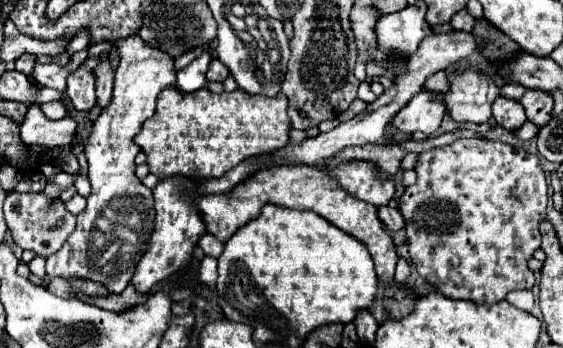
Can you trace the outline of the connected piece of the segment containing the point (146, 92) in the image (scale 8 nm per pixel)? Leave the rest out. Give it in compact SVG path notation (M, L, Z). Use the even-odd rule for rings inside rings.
M129 36L125 40L119 40L117 48L121 54L121 62L119 62L117 72L115 72L113 98L111 98L109 106L103 108L103 112L99 114L99 118L93 124L89 138L85 140L85 156L87 156L87 164L89 164L87 178L91 182L91 194L87 196L87 208L81 214L77 214L77 226L75 226L73 234L69 234L69 238L63 242L63 246L47 258L49 278L59 276L59 278L93 280L93 282L103 284L109 290L109 294L121 294L127 288L137 262L141 260L141 256L147 250L147 242L149 242L149 236L153 230L155 212L153 212L151 190L145 188L139 182L139 178L135 176L135 156L141 148L135 146L133 138L139 134L143 122L155 114L157 94L161 90L173 86L175 74L177 74L173 68L173 58L163 54L159 48L147 46L139 36ZM95 232L109 232L109 248L93 248L93 234Z

